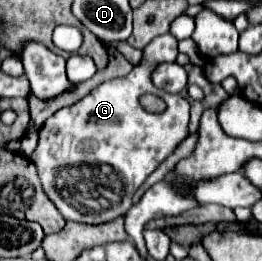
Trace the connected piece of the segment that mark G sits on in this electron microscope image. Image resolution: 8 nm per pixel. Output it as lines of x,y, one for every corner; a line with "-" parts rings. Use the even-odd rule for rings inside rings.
172,34
156,36
144,48
144,60
140,66
132,68
128,76
118,80
108,80
98,84
90,94
78,100
72,106
60,108
42,124
38,132
38,146
32,152
30,160
38,170
40,184
52,204
58,208
66,222
82,222
82,224
106,224
120,216
124,216
132,206
132,196
138,186
156,170
156,166
170,156
176,146
188,136
188,120
190,120
190,104
178,96
168,94
150,84
150,72
158,62
174,62
178,56
176,48
178,40
-
142,94
154,94
166,102
166,110
160,114
152,114
144,110
140,104

